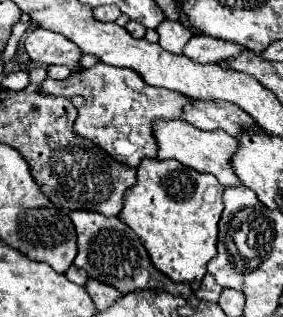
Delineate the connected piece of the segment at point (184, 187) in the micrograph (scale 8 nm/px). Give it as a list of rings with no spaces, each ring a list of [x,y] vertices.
[[[144,159],[138,165],[138,179],[124,195],[120,219],[140,237],[152,265],[172,281],[184,281],[192,289],[200,287],[206,263],[216,255],[218,219],[224,187],[210,173],[198,173],[178,161]]]

